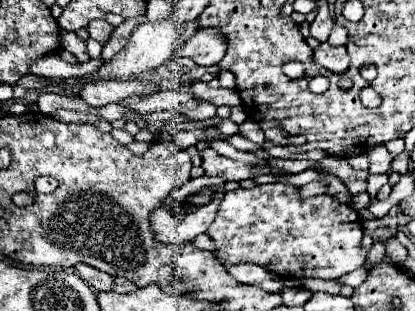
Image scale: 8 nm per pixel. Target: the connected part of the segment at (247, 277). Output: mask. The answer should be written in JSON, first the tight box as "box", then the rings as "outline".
{"box":[225,263,283,293],"outline":[[[241,263],[241,265],[225,265],[225,269],[229,269],[233,279],[237,279],[239,283],[245,283],[245,285],[253,285],[253,287],[259,287],[265,291],[275,291],[275,293],[283,287],[283,283],[281,283],[283,277],[273,275],[271,271],[263,269],[261,265]]]}

